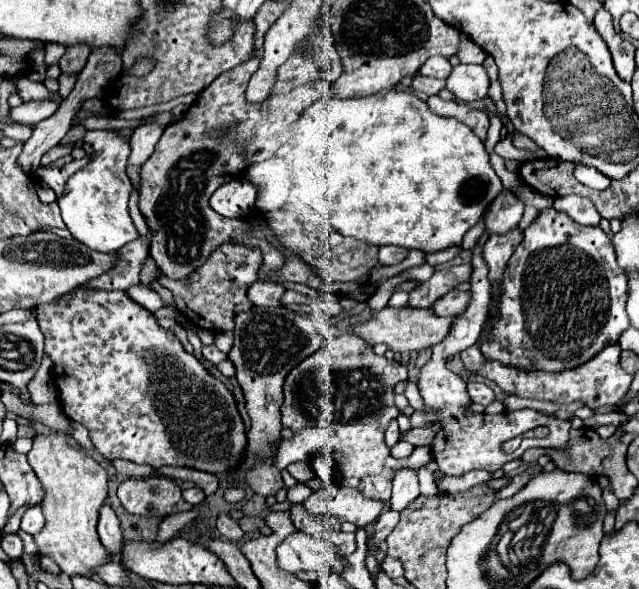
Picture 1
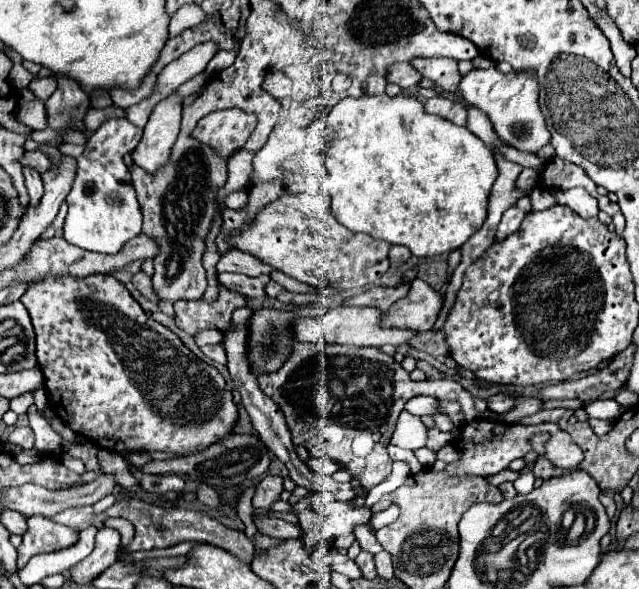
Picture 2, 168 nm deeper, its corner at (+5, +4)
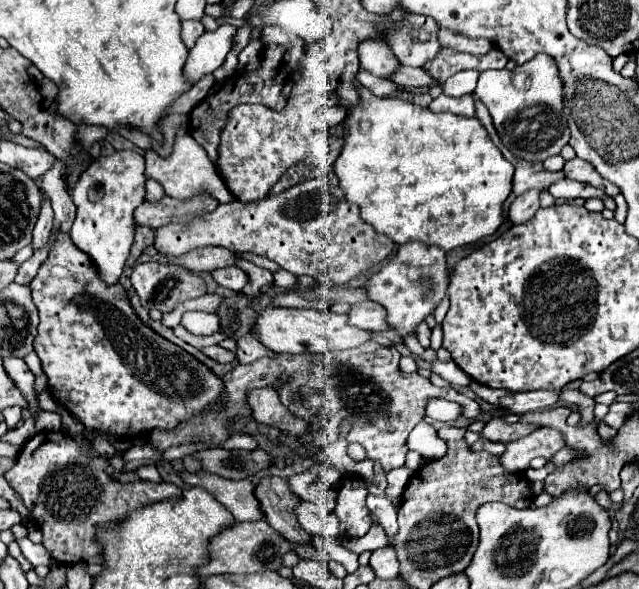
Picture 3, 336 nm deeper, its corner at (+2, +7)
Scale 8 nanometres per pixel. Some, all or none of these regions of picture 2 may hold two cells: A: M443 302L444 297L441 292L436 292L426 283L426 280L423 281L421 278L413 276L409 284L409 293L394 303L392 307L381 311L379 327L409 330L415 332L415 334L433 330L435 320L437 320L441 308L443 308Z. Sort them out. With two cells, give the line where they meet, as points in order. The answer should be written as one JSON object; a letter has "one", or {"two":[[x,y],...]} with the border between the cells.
{"A":"one"}

